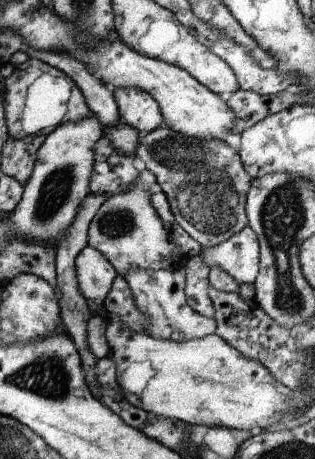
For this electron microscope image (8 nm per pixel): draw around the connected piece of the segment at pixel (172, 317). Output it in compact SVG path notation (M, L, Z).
M147 270L129 271L123 274L131 285L137 308L148 316L147 334L160 339L179 339L188 341L200 339L216 332L214 317L206 317L194 309L187 297L187 272L180 270Z

